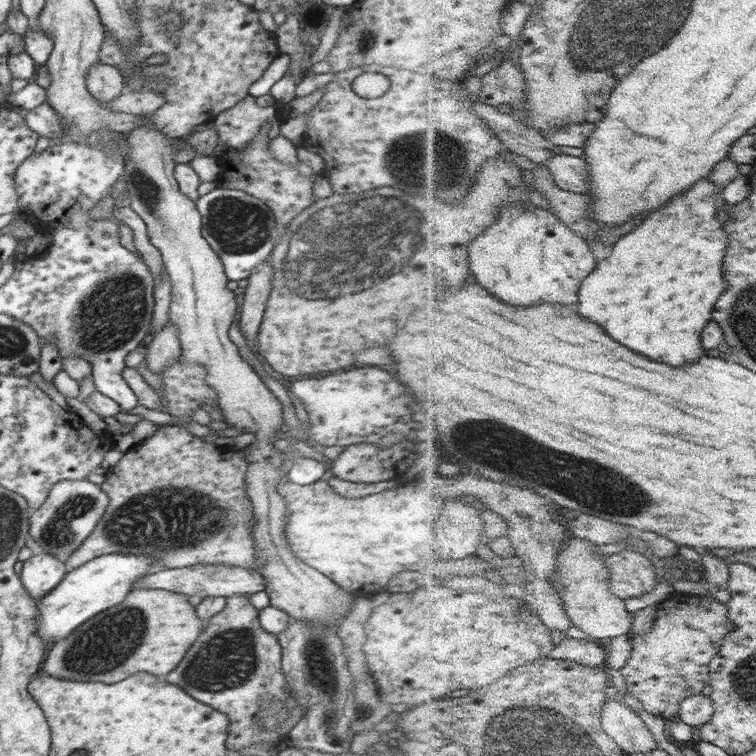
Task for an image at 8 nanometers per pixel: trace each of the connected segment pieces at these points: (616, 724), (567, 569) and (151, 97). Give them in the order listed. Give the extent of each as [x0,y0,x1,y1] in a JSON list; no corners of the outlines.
[[603,702,658,755],[560,534,635,639],[101,88,166,116]]

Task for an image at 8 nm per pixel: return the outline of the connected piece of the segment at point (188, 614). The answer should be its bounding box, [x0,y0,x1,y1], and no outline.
[42,589,207,682]

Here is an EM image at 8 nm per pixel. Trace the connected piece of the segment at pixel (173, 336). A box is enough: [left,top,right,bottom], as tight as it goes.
[146,322,181,374]

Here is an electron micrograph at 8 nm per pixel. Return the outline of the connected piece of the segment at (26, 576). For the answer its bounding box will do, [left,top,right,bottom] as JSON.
[20,552,66,600]

